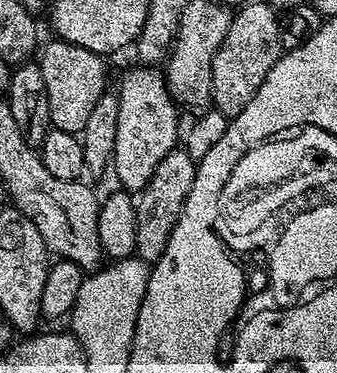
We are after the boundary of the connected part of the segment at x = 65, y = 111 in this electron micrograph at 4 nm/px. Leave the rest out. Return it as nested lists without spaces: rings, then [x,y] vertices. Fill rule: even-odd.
[[[52,38],[45,46],[44,53],[38,57],[38,63],[42,70],[42,82],[46,82],[52,128],[77,134],[84,131],[98,98],[106,91],[104,75],[108,68],[104,65],[104,60],[105,57],[99,52],[91,52],[59,38]]]

